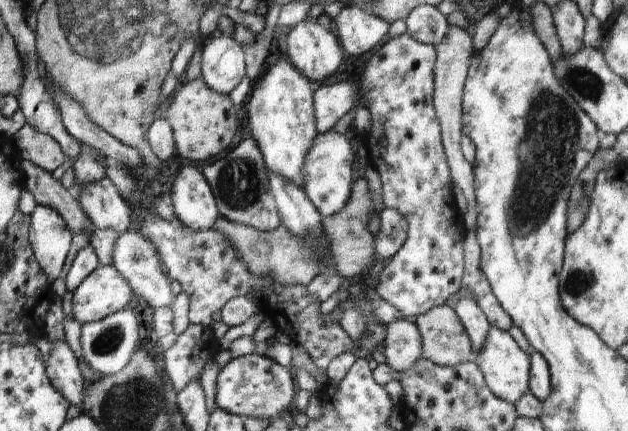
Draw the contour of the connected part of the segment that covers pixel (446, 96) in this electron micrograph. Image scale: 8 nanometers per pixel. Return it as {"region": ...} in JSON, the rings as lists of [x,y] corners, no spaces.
{"region":[[[450,25],[447,35],[434,47],[436,49],[436,60],[434,65],[434,92],[433,105],[437,119],[440,123],[442,146],[448,161],[452,183],[461,189],[461,193],[466,199],[467,209],[462,213],[466,230],[476,230],[476,197],[474,192],[474,173],[473,166],[464,158],[460,148],[462,130],[462,95],[464,83],[468,74],[471,60],[475,49],[472,42],[472,31],[461,29]]]}

